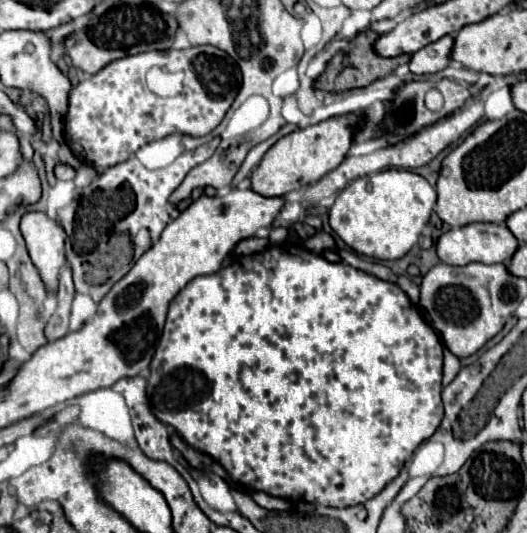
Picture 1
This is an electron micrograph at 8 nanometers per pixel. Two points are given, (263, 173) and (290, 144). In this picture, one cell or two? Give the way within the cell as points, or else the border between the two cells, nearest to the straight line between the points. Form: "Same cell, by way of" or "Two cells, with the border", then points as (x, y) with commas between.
Same cell, by way of (275, 158)

